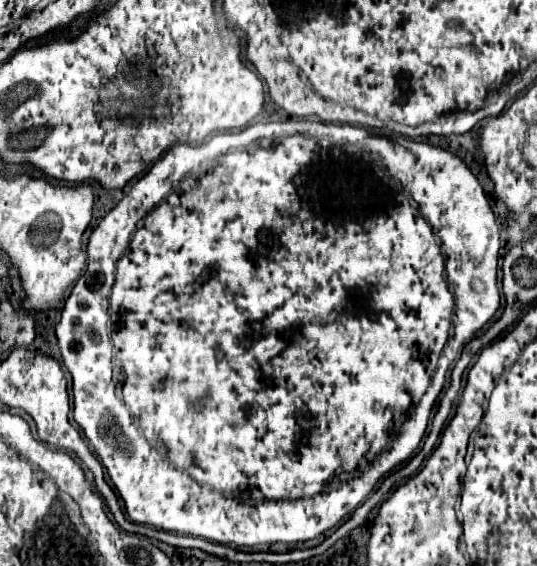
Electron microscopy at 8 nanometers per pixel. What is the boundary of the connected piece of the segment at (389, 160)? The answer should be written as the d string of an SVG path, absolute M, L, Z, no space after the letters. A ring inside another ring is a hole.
M242 46L242 49L240 49L240 60L241 60L241 53L242 53L242 64L244 64L244 66L246 66L246 68L248 68L248 70L252 70L252 72L254 72L254 74L256 74L256 76L258 76L258 78L260 78L260 82L262 82L262 86L264 86L264 104L262 104L262 112L260 112L260 114L258 114L258 116L254 116L254 118L252 118L252 120L250 120L250 122L248 122L248 124L246 124L246 126L244 126L244 128L240 128L240 130L224 130L224 132L212 132L212 134L208 134L208 136L206 136L206 138L204 138L204 140L200 140L200 142L192 142L192 144L188 144L188 142L176 142L176 144L174 144L174 146L172 146L172 148L170 148L170 150L168 150L168 152L166 152L166 154L164 154L164 156L162 156L162 158L160 158L160 160L158 160L158 162L156 162L156 164L154 164L154 166L152 166L152 168L150 168L150 170L148 170L148 172L146 172L146 174L144 174L144 176L142 176L142 178L140 178L140 180L138 180L138 182L136 182L136 184L132 184L132 186L130 186L130 190L128 190L128 192L126 192L126 194L124 194L124 198L122 198L122 200L120 200L120 202L118 202L118 204L116 204L116 206L114 206L114 208L112 208L112 210L110 210L110 212L108 212L108 214L106 214L106 216L104 216L104 218L102 218L102 222L100 222L100 224L98 224L98 226L96 226L96 228L94 228L94 232L92 232L92 236L90 236L90 240L88 240L88 250L86 250L86 252L88 252L88 268L86 268L86 272L84 272L84 274L82 274L82 276L80 276L80 278L78 278L78 282L76 282L76 284L74 284L74 288L72 288L72 292L70 292L70 296L68 296L68 300L66 300L66 304L64 304L64 308L62 308L62 318L60 318L60 322L58 322L58 324L56 324L56 338L58 338L58 348L60 348L60 354L62 354L62 362L64 362L64 366L66 366L66 368L68 368L68 370L70 370L70 374L72 374L72 394L74 394L74 420L76 420L76 422L78 422L78 426L80 426L80 428L82 428L82 432L84 432L84 434L86 434L86 438L88 438L88 442L90 442L90 444L92 444L92 446L94 446L94 452L96 452L96 456L98 456L98 460L100 460L100 462L102 462L102 464L104 464L104 468L106 468L106 470L108 470L108 476L110 476L110 480L112 480L112 482L114 482L114 486L116 486L116 490L118 490L118 494L120 494L120 498L122 498L122 500L124 500L124 506L126 506L126 514L128 514L128 518L130 518L130 520L132 520L132 522L138 522L138 524L150 524L150 526L154 526L154 528L158 528L158 530L166 530L166 532L176 532L176 534L186 534L186 536L200 536L200 538L206 538L206 540L212 540L212 542L218 542L218 544L232 544L232 546L242 546L242 548L252 548L252 546L258 546L258 544L274 544L274 542L286 542L286 544L294 544L294 542L304 542L304 540L312 540L312 538L316 538L316 536L320 536L320 534L322 534L322 532L326 532L326 530L330 530L330 528L334 528L334 526L336 526L336 524L340 524L340 522L342 522L342 520L344 520L344 518L348 518L348 516L350 516L350 514L352 514L352 512L354 512L354 510L356 510L356 508L358 508L358 506L360 506L360 504L362 504L362 502L364 502L364 500L366 500L366 498L368 498L368 496L370 496L370 492L372 492L372 490L374 490L374 486L376 486L376 484L378 484L378 480L382 480L382 478L384 478L384 476L386 476L386 474L388 474L388 472L392 472L392 470L396 470L396 468L400 468L400 464L404 464L404 462L406 462L406 460L408 460L408 458L410 458L410 456L412 456L412 452L414 452L414 450L416 450L416 448L418 448L418 444L420 444L420 440L422 440L422 438L424 438L424 432L426 432L426 426L428 426L428 420L430 420L430 414L432 414L432 408L434 408L434 404L436 404L436 400L438 400L438 396L440 396L440 392L442 392L442 388L444 388L444 376L446 376L446 370L448 370L448 368L450 368L450 364L452 364L452 362L454 362L454 360L456 360L456 358L458 358L458 356L460 356L460 352L462 352L462 348L464 348L464 346L466 346L466 344L468 344L468 342L470 342L470 340L472 340L472 338L474 338L474 336L476 336L476 334L478 334L478 332L480 332L480 330L482 330L482 328L484 328L484 326L486 326L486 324L488 324L488 320L490 320L490 318L492 318L492 316L494 316L494 314L496 314L496 310L498 310L498 308L500 308L500 291L499 291L499 288L498 288L498 286L497 286L497 275L496 275L496 273L497 273L497 266L498 266L498 258L499 258L499 250L500 250L500 247L501 247L501 246L500 246L500 227L499 227L499 225L498 225L498 224L496 224L496 218L494 218L494 212L492 212L492 208L490 208L490 204L488 204L488 200L486 200L486 196L484 196L484 190L482 190L482 186L480 186L480 182L478 182L478 180L476 180L476 176L474 176L474 174L472 174L472 172L470 172L470 168L468 168L468 166L466 166L466 164L464 164L464 162L462 162L462 160L460 160L460 158L458 158L458 156L454 156L454 154L452 154L452 152L446 152L446 150L442 150L442 148L438 148L438 146L432 146L432 144L426 144L426 142L414 142L414 140L410 140L410 138L402 138L402 136L398 136L398 138L384 138L384 136L372 136L372 134L368 134L368 132L366 132L366 130L364 130L364 128L358 128L358 126L346 126L346 124L344 124L344 126L343 126L343 124L340 124L340 123L338 123L338 124L334 124L334 123L329 123L329 122L322 122L322 121L320 121L320 120L319 120L319 119L318 119L318 118L316 118L316 117L312 117L312 116L307 116L307 117L305 117L305 116L292 116L292 115L291 115L291 114L288 114L288 112L284 112L284 110L282 110L282 108L280 108L280 111L279 111L279 108L278 108L278 106L276 106L276 104L274 104L274 102L272 102L272 98L270 98L270 94L268 94L268 85L267 85L267 84L266 84L266 81L265 81L265 80L262 80L262 76L260 76L260 74L258 74L258 71L257 71L257 70L256 70L256 67L255 67L255 66L254 66L254 65L253 65L253 64L252 64L252 63L251 63L251 62L250 62L250 61L249 61L249 60L247 60L247 58L246 58L246 48L245 48L245 46ZM454 294L456 294L456 320L452 320L452 312L454 312Z

